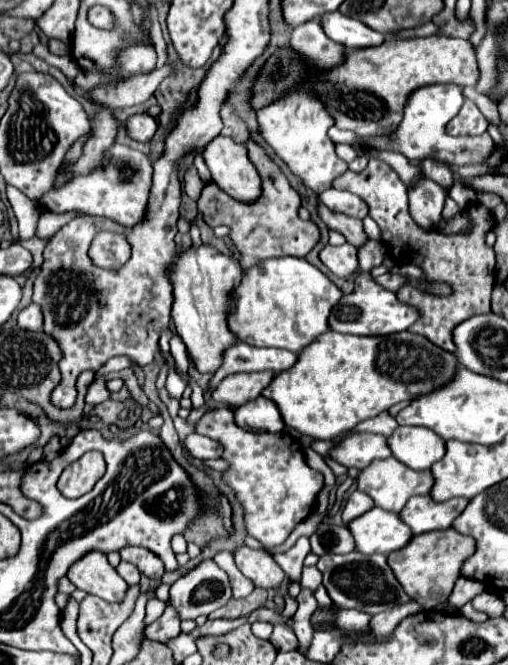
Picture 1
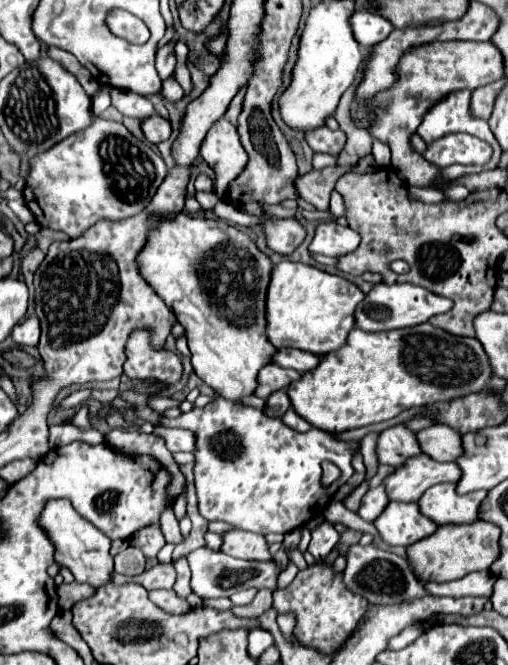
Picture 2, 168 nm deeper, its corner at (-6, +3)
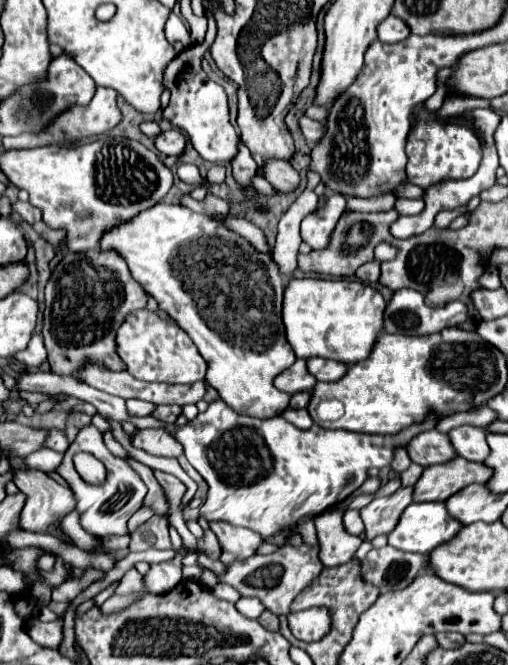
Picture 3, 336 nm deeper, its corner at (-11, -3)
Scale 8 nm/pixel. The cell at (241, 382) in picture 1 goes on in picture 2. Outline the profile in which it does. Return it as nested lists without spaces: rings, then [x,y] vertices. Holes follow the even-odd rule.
[[[267,364],[261,372],[259,372],[259,386],[255,390],[255,396],[259,398],[267,398],[269,394],[287,388],[287,384],[299,380],[301,372],[291,370],[291,368],[281,368],[277,364]]]

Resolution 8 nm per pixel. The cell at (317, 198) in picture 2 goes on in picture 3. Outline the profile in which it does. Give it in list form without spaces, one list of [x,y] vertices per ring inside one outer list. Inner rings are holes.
[[[272,160],[266,164],[266,180],[278,190],[278,192],[292,192],[300,186],[300,174],[292,168],[290,162]]]

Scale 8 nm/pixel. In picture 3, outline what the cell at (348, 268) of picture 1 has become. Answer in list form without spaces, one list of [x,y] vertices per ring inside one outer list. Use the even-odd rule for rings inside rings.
[[[332,192],[328,196],[328,202],[324,208],[318,208],[316,212],[308,214],[302,220],[302,240],[312,250],[328,248],[334,228],[336,228],[336,222],[340,220],[340,214],[344,208],[346,208],[346,196]]]

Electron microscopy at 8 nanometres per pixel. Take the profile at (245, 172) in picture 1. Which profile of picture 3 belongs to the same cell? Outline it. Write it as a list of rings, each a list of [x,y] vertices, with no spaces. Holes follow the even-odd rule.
[[[210,16],[204,44],[184,48],[168,64],[166,74],[164,74],[164,84],[170,88],[172,96],[170,96],[170,102],[168,102],[168,106],[164,108],[162,114],[164,114],[166,120],[170,120],[172,126],[178,126],[182,132],[188,134],[192,146],[196,148],[196,152],[206,162],[230,164],[238,154],[240,138],[238,138],[238,134],[236,134],[236,130],[234,130],[234,126],[230,124],[230,118],[228,118],[228,98],[226,98],[222,86],[208,80],[204,70],[200,68],[202,54],[210,48],[214,36],[216,36],[216,24],[214,24],[214,18]],[[178,70],[180,70],[180,74],[178,74]]]

